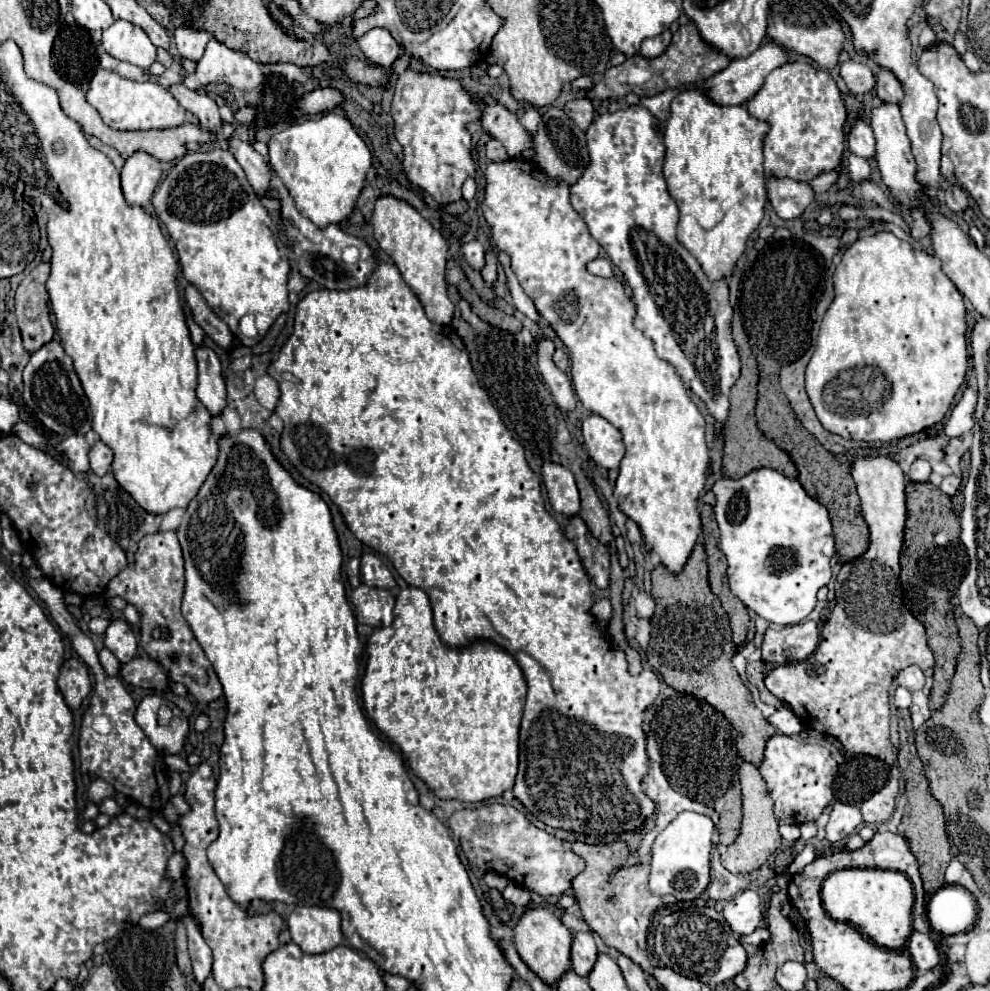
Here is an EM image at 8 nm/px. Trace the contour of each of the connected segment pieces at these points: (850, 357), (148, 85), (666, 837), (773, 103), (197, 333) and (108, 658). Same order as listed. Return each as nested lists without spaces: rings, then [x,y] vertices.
[[[879,231],[871,237],[863,237],[857,239],[845,253],[841,263],[837,265],[835,273],[833,273],[833,289],[835,289],[835,299],[831,303],[831,307],[827,309],[823,321],[821,321],[821,331],[817,337],[817,347],[815,353],[807,365],[807,379],[805,379],[805,389],[807,395],[813,403],[813,409],[817,413],[817,419],[821,421],[821,425],[845,439],[857,439],[857,441],[893,441],[893,439],[901,439],[905,435],[913,435],[919,433],[935,423],[939,423],[945,413],[951,407],[951,401],[957,393],[957,389],[963,385],[965,381],[965,373],[967,373],[967,341],[965,341],[965,331],[967,331],[967,323],[965,323],[965,301],[963,295],[957,291],[957,287],[951,283],[951,279],[941,271],[941,261],[935,255],[929,255],[925,251],[915,251],[907,241],[897,239],[893,233],[889,231]]]
[[[97,69],[89,81],[87,101],[99,111],[103,123],[111,129],[165,129],[185,123],[185,109],[171,97],[171,93],[153,81],[131,81],[119,77],[115,71]]]
[[[683,811],[679,813],[669,827],[655,839],[653,851],[651,851],[651,877],[649,877],[649,889],[653,895],[675,895],[679,901],[691,901],[697,899],[707,883],[709,883],[709,853],[711,853],[711,837],[715,833],[715,823],[711,817]]]
[[[789,61],[773,69],[763,87],[747,101],[747,111],[759,121],[769,123],[769,133],[763,137],[763,155],[765,155],[765,175],[773,179],[793,179],[799,183],[809,183],[819,173],[831,171],[841,163],[845,151],[845,121],[847,109],[841,97],[841,91],[827,69],[807,65],[803,61]]]
[[[185,307],[185,311],[187,311],[187,325],[189,325],[189,331],[191,331],[191,339],[193,339],[193,343],[195,343],[195,345],[203,345],[203,339],[205,339],[203,329],[195,323],[195,319],[193,319],[191,311],[189,311],[189,307]]]
[[[103,647],[101,651],[99,651],[99,661],[101,661],[101,665],[105,667],[105,671],[107,671],[107,675],[117,675],[117,669],[119,669],[119,659],[107,649],[107,647]]]

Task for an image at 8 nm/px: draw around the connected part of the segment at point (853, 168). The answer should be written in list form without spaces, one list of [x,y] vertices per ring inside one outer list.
[[[849,155],[849,177],[853,181],[865,181],[869,177],[869,163],[863,161],[861,157],[855,157],[855,155]]]

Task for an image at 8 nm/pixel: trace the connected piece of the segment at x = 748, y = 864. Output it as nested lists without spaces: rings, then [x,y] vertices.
[[[741,763],[739,779],[741,779],[741,789],[743,789],[743,825],[733,845],[725,847],[725,851],[721,853],[721,863],[731,873],[751,873],[759,869],[769,859],[769,855],[777,851],[777,847],[781,845],[781,833],[779,833],[777,817],[773,813],[773,799],[767,793],[767,785],[759,769],[751,763]]]

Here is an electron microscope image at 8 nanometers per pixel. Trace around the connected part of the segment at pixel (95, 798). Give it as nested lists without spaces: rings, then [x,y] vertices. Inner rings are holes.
[[[95,779],[91,785],[89,785],[89,799],[93,801],[93,803],[101,803],[105,797],[113,797],[115,795],[115,789],[113,789],[113,785],[109,785],[105,779]]]

